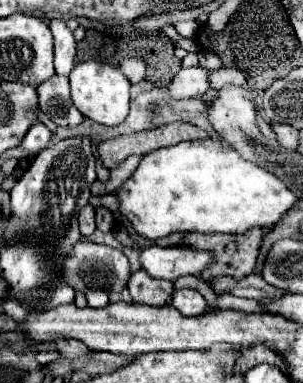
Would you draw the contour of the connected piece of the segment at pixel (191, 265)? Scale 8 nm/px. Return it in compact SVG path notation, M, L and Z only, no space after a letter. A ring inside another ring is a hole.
M147 247L141 251L141 267L157 279L175 281L183 275L199 275L211 265L213 255L207 251L193 251L185 247Z

